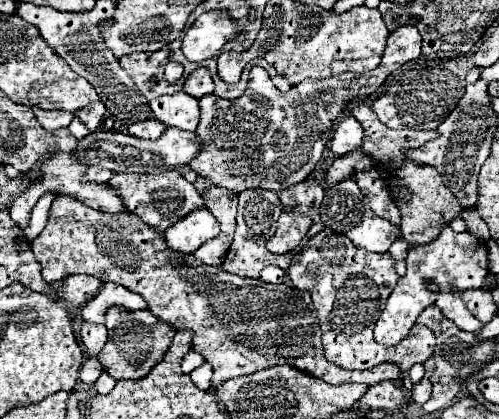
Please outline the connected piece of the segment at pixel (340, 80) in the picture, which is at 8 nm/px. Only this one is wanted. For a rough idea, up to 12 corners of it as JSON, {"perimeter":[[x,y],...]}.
{"perimeter":[[414,26],[382,64],[238,100],[200,100],[198,176],[236,194],[302,182],[334,122],[420,56]]}

